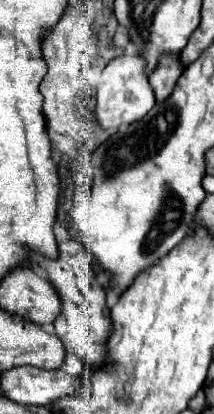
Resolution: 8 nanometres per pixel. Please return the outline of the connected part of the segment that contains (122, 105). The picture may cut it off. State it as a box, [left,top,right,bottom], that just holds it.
[94,55,154,129]

